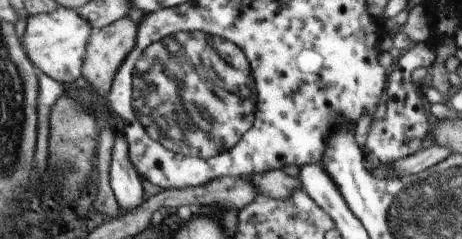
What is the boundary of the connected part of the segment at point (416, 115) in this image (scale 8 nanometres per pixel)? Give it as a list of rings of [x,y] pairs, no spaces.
[[[426,41],[407,44],[400,56],[393,61],[389,68],[389,82],[387,82],[386,98],[381,115],[372,117],[367,131],[367,137],[362,151],[362,164],[365,169],[376,168],[377,165],[387,164],[419,151],[423,137],[427,135],[429,123],[425,117],[424,106],[420,103],[415,93],[414,85],[411,82],[412,73],[418,68],[429,67],[434,61],[434,47]]]

